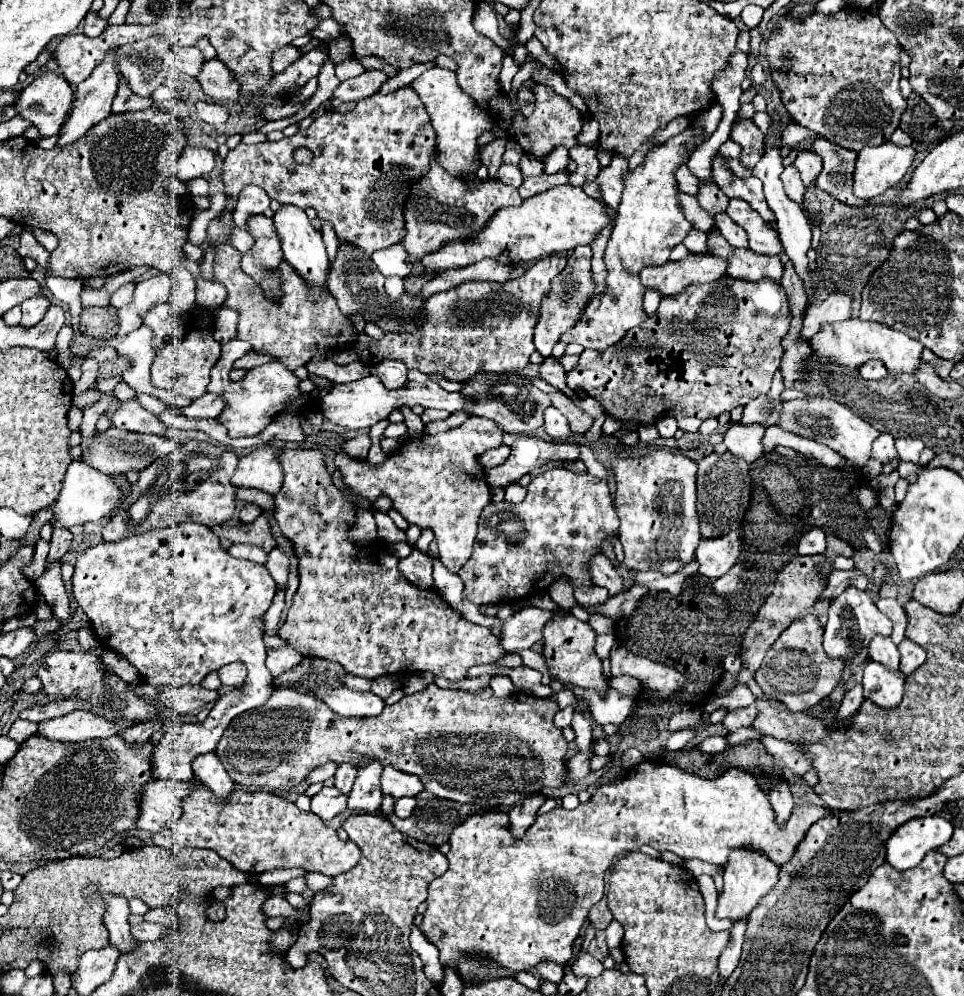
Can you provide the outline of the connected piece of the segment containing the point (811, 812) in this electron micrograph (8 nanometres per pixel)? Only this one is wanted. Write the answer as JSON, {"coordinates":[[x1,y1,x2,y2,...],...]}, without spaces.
{"coordinates":[[643,760,629,770,623,782,601,786,587,804,579,804,575,810,559,806,541,814,523,838,511,838,509,818,503,810,467,816,449,838,451,850,447,852,447,872,429,884,427,910,419,930,439,948,443,968,457,970,457,964,463,958,481,958,499,964,499,978,515,978,517,972,529,972,541,962,565,964,573,956,573,942,577,940,591,906,603,898,605,872,623,854,647,844,661,852,669,850,683,860,697,858,725,866,733,848,747,846,763,850,777,866,783,866,791,860,809,826,829,814,833,814,831,808,801,806,793,810,787,826,781,828,775,822,767,794,759,788,757,780,741,768,731,768,725,774,707,780,689,774,679,766]]}

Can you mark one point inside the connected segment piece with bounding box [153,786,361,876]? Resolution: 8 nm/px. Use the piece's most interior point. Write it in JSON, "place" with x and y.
{"place":[256,831]}

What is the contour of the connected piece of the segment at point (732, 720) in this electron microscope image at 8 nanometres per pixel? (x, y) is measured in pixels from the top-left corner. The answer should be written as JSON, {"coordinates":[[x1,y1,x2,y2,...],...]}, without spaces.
{"coordinates":[[749,706,749,708,737,708,737,710,731,710,727,712,727,716,723,718,723,728,727,732,735,732,737,728,743,728,743,726,751,726,757,718,757,706]]}

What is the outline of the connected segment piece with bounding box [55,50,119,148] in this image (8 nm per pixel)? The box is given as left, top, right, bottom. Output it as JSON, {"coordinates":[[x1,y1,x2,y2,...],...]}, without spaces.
{"coordinates":[[113,50,91,72,91,76,77,86,69,120,63,124,63,128,59,132,59,138,57,138,57,144,55,144,57,148,63,148,67,144,77,142,79,138,83,138,87,134,87,130,91,130,95,124,99,124,101,120,105,120,111,114,111,102,113,102,113,98,117,94,117,82,119,82,119,74,117,74,117,64,115,64,115,50]]}

